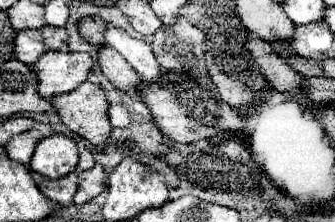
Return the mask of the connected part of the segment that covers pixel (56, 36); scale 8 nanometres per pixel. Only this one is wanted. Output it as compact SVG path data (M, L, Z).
M47 25L45 29L41 29L43 37L45 37L45 47L51 51L51 49L65 49L67 43L69 43L69 33L67 29L61 29L61 27L51 27Z

